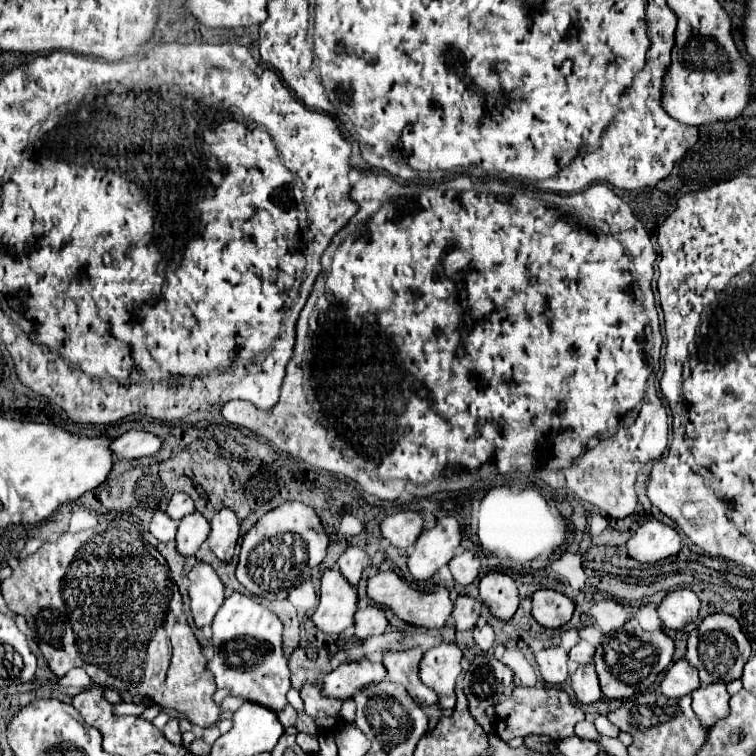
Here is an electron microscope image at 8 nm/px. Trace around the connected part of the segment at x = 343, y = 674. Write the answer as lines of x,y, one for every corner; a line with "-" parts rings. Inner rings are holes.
373,661
359,663
341,663
335,671
331,671
323,681
323,695
335,699
353,699
355,693
363,691
369,685
375,685
385,679
385,665

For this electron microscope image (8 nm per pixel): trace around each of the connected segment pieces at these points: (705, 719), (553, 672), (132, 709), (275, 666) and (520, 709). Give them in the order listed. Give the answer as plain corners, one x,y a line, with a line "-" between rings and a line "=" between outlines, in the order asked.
713,683
703,685
691,693
693,697
693,711
701,719
705,727
713,727
719,719
725,719
729,715
729,699
725,683
=
549,647
535,653
539,671
549,685
561,685
569,677
567,651
563,647
=
143,699
139,703
121,703
121,705
115,705
115,713
117,715
141,715
147,709
147,703
151,703
151,699
=
233,593
225,599
211,627
215,657
209,661
207,669
215,675
217,687
229,687
231,695
241,695
247,701
281,711
287,705
287,691
291,685
287,657
281,649
283,625
279,617
251,597
=
515,687
511,697
495,705
495,733
507,743
513,737
527,737
527,735
547,735
553,741
565,739
573,735
573,727
585,719
585,713
571,701
571,697
563,689
555,687

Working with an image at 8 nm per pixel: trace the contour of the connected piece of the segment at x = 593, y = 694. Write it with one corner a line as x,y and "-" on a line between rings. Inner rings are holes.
593,665
579,667
577,671
571,673
571,687
575,691
575,697
581,703
595,703
601,699
601,689
599,689
599,677

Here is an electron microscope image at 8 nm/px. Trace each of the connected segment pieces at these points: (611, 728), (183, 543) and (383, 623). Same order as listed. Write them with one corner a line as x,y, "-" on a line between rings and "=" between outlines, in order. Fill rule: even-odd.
597,717
595,719
595,727
601,735
609,735
609,737
617,737
619,735
619,729
607,721
607,717
=
199,511
185,515
177,529
177,551
183,557
195,555
197,549
203,545
203,541
209,537
209,531
211,523
=
369,605
355,613
355,637
359,641
363,641
369,635
385,633
387,625
389,621
385,617
385,611
379,605

